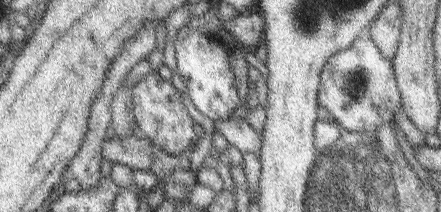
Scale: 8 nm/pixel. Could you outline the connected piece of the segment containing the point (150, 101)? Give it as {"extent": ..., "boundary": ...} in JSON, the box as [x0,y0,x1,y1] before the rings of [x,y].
{"extent":[130,72,201,155],"boundary":[[[157,72],[149,73],[147,76],[139,79],[130,92],[132,96],[132,115],[134,116],[134,122],[139,126],[143,136],[149,139],[152,144],[155,144],[161,151],[171,154],[180,155],[183,152],[187,152],[189,148],[197,144],[201,134],[196,134],[193,129],[193,119],[188,113],[188,110],[183,105],[182,95],[179,93],[173,83],[162,79]]]}

